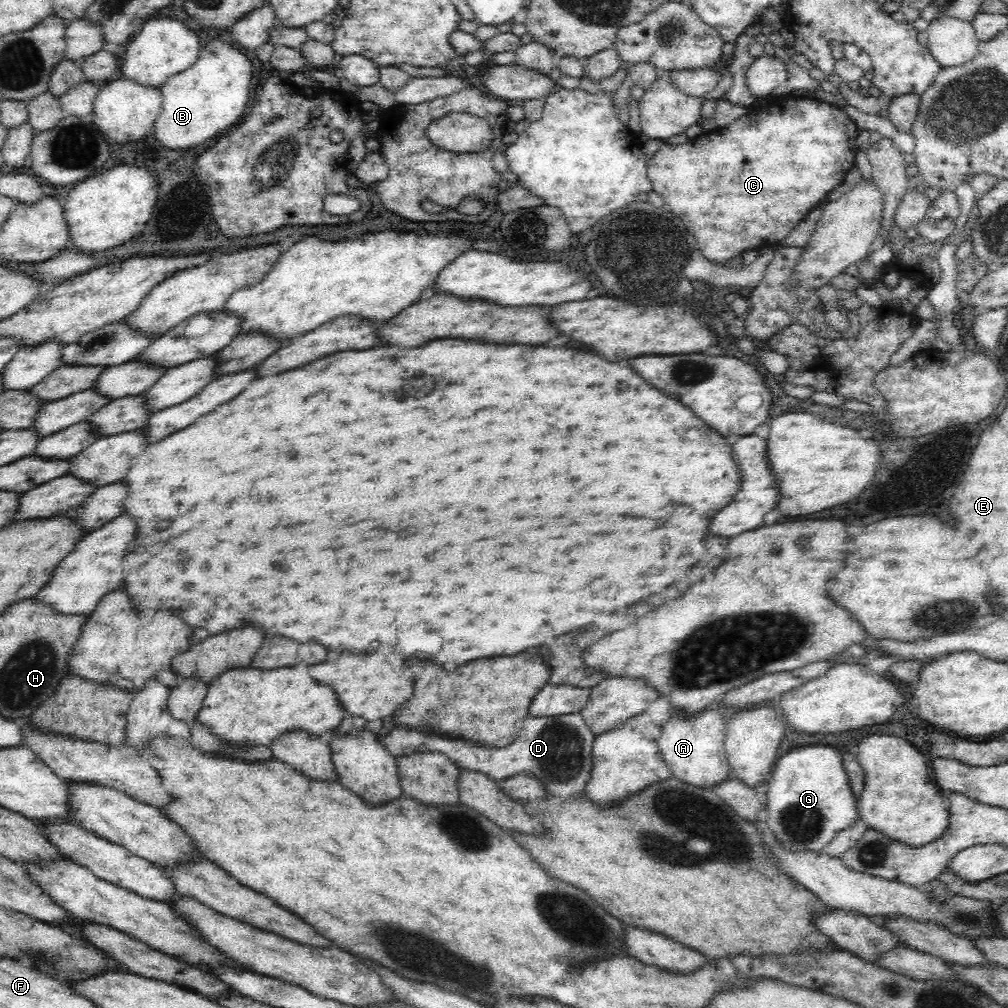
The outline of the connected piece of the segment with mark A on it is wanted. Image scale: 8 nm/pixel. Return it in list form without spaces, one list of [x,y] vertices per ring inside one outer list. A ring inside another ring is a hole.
[[[704,710],[692,714],[691,718],[672,715],[660,724],[658,739],[659,753],[671,770],[672,776],[692,786],[709,788],[730,777],[725,749],[724,717],[716,710]]]

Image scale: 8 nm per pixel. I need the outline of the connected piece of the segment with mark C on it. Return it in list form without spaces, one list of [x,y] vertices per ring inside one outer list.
[[[791,94],[776,95],[770,98],[770,102],[764,106],[752,105],[748,108],[746,114],[736,118],[730,126],[720,127],[716,130],[703,133],[686,144],[667,145],[660,147],[656,154],[653,154],[652,160],[648,161],[648,178],[651,180],[653,190],[656,191],[664,200],[665,204],[670,206],[670,210],[680,216],[680,220],[688,226],[688,232],[696,238],[698,248],[702,254],[720,264],[725,260],[730,260],[738,252],[744,253],[746,250],[760,249],[763,247],[772,247],[784,240],[794,228],[796,228],[811,211],[817,206],[825,203],[828,192],[838,187],[846,174],[855,166],[854,160],[856,152],[859,150],[856,138],[858,138],[857,124],[842,110],[842,108],[832,104],[818,101],[815,98],[798,98]]]

